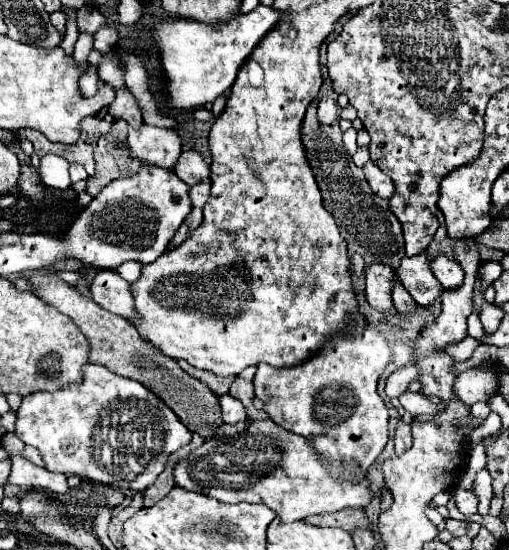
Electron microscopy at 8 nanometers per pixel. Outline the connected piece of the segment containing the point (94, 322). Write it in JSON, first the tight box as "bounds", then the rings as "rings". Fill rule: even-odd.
{"bounds":[30,269,224,439],"rings":[[[46,269],[40,271],[42,273],[30,279],[34,289],[38,291],[36,295],[46,303],[50,303],[52,307],[56,307],[58,311],[62,311],[64,315],[68,315],[72,323],[84,333],[84,337],[90,343],[90,363],[104,365],[106,369],[110,369],[120,377],[128,377],[142,383],[156,397],[160,397],[192,433],[198,433],[204,439],[214,437],[216,429],[220,429],[224,421],[220,413],[220,403],[206,383],[190,377],[184,369],[180,369],[180,365],[174,359],[162,357],[162,353],[154,353],[152,345],[146,345],[146,341],[138,337],[138,331],[128,319],[106,313],[106,309],[102,309],[92,299],[82,297],[72,285],[58,281],[56,271]]]}

